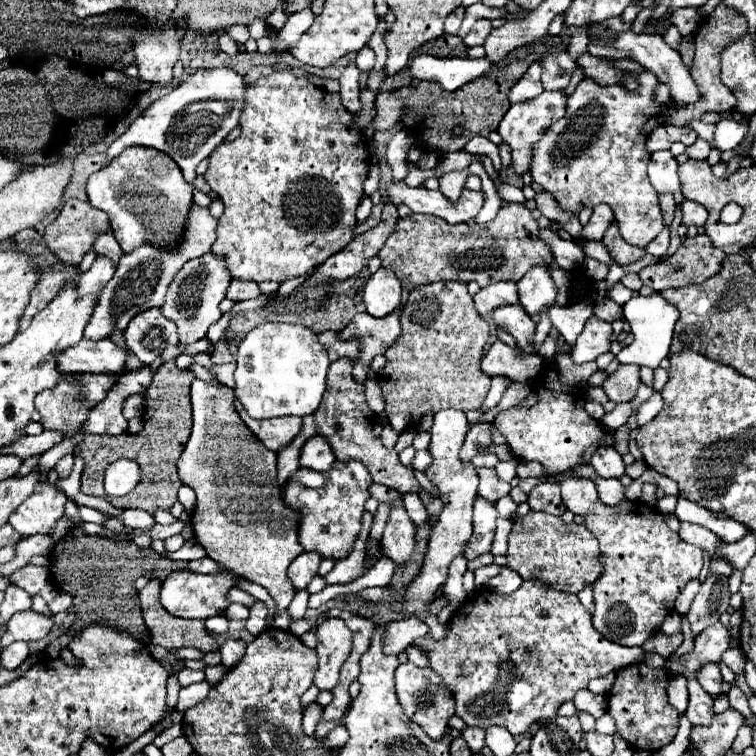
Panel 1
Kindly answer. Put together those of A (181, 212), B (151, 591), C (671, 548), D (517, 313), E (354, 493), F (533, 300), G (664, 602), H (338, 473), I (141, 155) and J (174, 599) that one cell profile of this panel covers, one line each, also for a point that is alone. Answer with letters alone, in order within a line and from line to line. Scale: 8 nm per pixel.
A I
B
C G
D
E H
F
J

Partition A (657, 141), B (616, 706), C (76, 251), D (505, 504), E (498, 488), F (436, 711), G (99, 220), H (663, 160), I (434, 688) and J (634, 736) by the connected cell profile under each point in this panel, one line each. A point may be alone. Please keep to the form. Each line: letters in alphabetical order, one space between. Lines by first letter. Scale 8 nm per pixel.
A
B J
C G
D
E
F I
H

